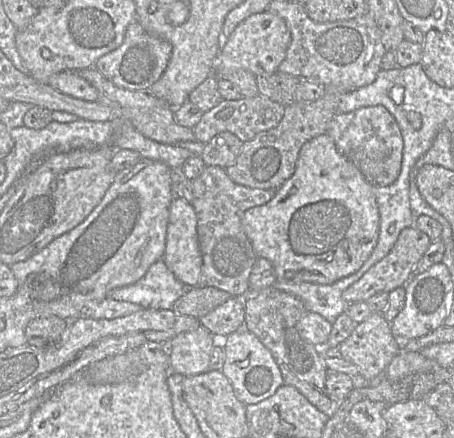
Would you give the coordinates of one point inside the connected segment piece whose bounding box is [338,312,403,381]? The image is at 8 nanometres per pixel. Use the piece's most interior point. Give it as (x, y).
(371, 347)

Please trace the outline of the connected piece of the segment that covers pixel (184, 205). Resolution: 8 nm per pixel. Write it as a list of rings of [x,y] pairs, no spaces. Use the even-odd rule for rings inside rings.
[[[174,198],[170,206],[163,261],[183,284],[196,287],[202,268],[197,217],[191,203]]]

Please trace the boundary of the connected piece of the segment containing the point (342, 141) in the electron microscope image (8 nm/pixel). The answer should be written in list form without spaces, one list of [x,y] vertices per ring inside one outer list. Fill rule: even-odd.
[[[382,105],[336,114],[327,130],[340,154],[350,160],[372,185],[388,186],[401,170],[403,137],[394,116]]]

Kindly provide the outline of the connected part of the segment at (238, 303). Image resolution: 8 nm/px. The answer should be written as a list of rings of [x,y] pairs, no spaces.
[[[232,296],[199,321],[216,338],[226,337],[243,328],[245,312],[242,297]]]

